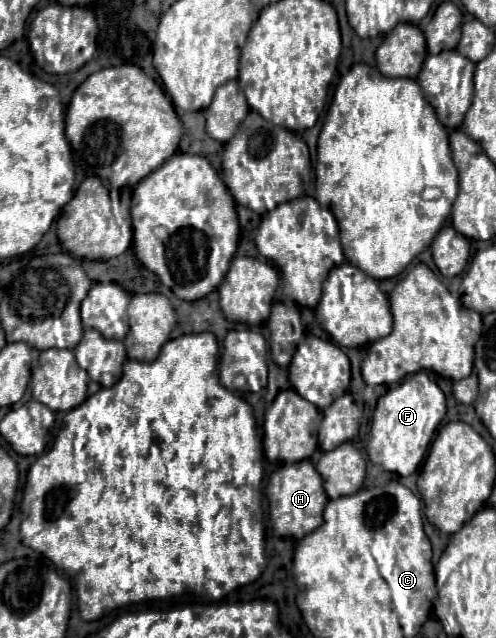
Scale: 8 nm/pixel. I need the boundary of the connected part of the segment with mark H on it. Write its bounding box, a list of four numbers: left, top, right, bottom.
[265,460,329,540]

